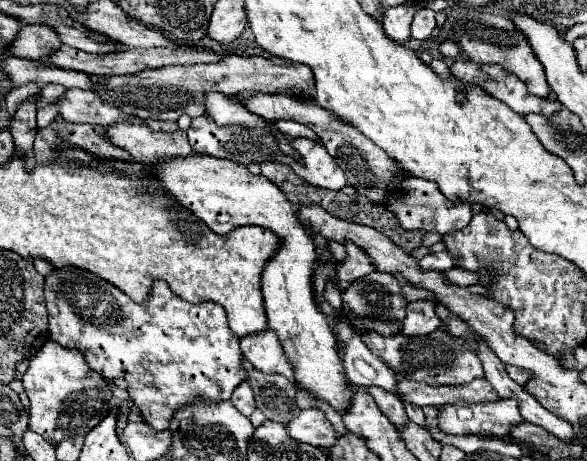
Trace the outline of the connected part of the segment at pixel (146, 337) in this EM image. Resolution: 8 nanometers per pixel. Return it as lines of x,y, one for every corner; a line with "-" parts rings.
63,266
53,268
51,274
45,276
45,300
49,312
49,338
65,348
83,352
89,368
103,378
125,378
129,382
131,402
141,410
145,424
157,430
167,430
175,410
191,404
197,396
209,400
231,398
231,392
247,376
241,366
243,354
239,348
239,336
229,330
223,306
211,300
203,304
185,302
171,292
165,280
155,280
147,300
137,304
103,278
75,266

